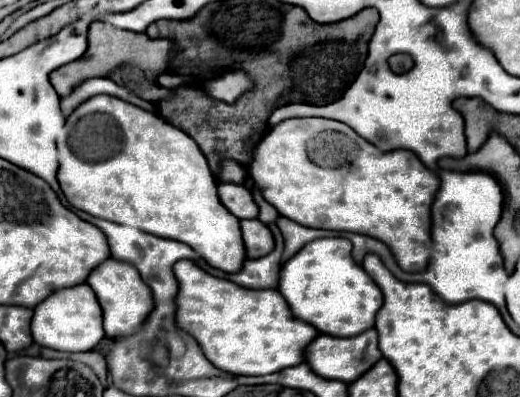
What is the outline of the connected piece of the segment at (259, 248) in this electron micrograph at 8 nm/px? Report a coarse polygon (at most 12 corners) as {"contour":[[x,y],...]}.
{"contour":[[259,219],[241,221],[249,259],[265,257],[275,247]]}

